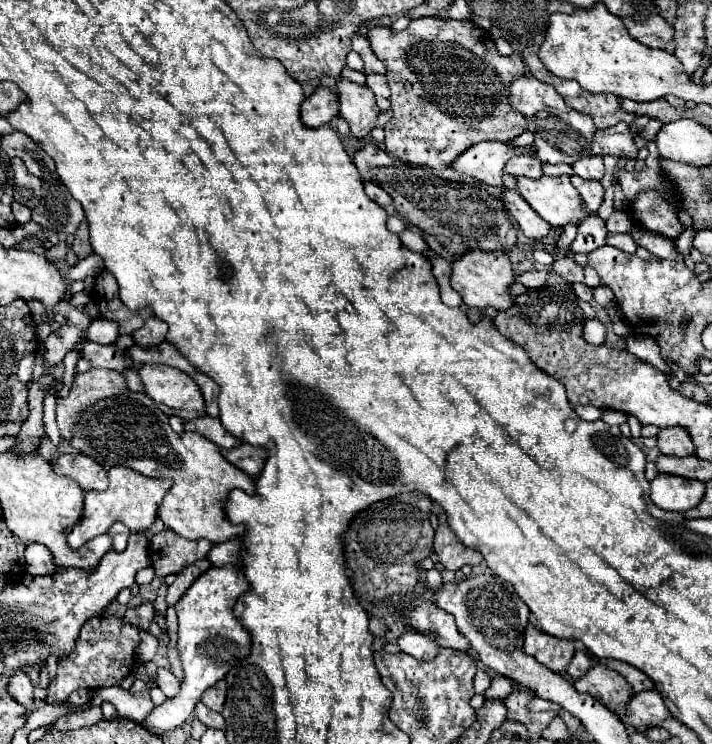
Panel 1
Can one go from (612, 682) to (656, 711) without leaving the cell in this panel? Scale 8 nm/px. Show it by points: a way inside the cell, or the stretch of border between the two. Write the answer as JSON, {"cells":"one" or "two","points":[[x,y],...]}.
{"cells":"two","points":[[623,720],[628,713],[628,705],[631,703],[632,699],[634,699],[635,693]]}

